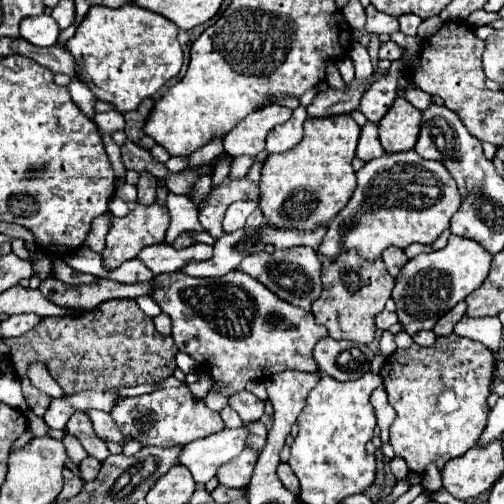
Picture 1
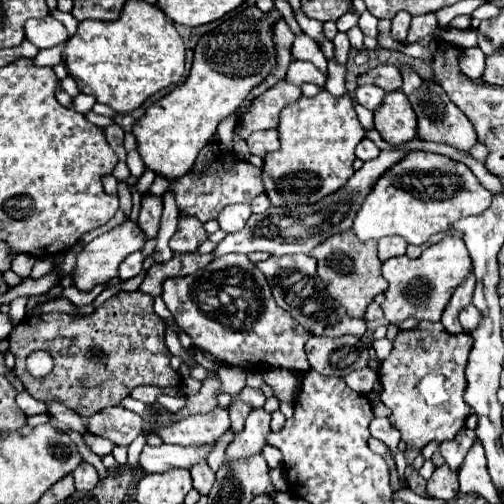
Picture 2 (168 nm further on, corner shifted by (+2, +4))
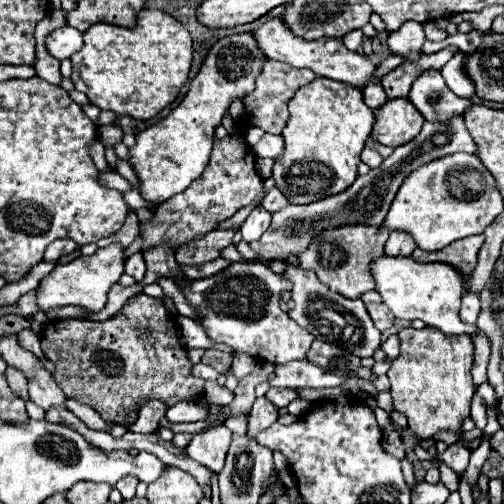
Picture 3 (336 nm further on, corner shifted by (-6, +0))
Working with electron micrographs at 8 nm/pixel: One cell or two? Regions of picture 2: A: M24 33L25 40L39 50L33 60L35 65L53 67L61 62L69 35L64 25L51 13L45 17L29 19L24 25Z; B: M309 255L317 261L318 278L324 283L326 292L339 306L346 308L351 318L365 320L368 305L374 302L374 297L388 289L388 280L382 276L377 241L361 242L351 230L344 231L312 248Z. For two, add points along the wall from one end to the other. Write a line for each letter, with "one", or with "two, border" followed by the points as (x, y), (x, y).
A: two, border (67, 40), (53, 46), (39, 50)
B: one

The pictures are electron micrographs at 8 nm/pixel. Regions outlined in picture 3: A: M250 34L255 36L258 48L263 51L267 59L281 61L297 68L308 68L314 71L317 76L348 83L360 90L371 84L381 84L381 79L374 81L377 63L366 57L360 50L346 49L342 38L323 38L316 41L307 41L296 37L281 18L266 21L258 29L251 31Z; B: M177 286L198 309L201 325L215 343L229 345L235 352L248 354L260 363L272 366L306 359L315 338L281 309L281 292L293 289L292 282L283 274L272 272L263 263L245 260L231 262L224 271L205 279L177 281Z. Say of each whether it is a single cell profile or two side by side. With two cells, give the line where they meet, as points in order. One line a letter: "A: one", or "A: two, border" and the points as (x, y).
A: one
B: one

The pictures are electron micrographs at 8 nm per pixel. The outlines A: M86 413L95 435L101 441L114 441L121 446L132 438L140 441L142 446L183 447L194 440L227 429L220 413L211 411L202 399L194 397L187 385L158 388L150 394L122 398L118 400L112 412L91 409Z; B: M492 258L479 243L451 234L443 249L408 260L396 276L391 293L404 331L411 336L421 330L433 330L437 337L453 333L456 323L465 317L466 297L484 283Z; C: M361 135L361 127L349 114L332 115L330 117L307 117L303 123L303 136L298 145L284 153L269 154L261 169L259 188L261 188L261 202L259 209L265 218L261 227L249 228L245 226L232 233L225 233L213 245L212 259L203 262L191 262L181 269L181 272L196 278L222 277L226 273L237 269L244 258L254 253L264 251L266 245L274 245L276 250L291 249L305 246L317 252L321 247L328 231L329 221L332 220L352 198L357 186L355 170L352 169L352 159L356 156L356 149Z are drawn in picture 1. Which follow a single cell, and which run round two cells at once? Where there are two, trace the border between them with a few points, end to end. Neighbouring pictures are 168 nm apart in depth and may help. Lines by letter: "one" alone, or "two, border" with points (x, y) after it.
A: two, border (109, 412), (108, 414), (117, 426), (129, 437)
B: two, border (464, 300), (460, 300), (448, 310), (434, 324), (433, 329)
C: two, border (265, 222), (301, 231), (309, 230), (318, 223), (328, 223)

